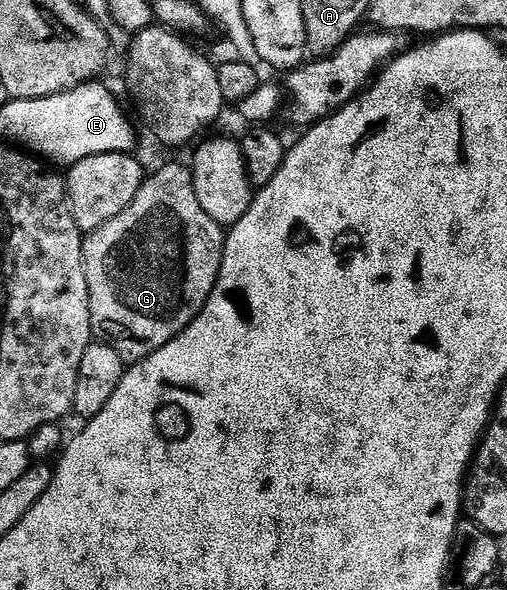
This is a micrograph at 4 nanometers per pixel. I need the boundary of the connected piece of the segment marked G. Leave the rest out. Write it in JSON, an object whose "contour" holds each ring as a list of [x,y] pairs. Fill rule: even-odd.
{"contour":[[[165,164],[157,173],[146,175],[139,194],[111,222],[84,237],[83,266],[91,306],[94,341],[111,346],[127,362],[146,360],[171,342],[203,310],[217,284],[223,262],[226,233],[199,206],[193,189],[193,173],[181,164]]]}

